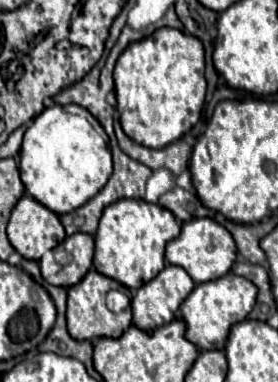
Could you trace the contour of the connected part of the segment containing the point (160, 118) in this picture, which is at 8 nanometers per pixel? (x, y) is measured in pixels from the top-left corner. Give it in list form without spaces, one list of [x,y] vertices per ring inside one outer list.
[[[157,28],[151,36],[131,42],[115,64],[115,94],[119,122],[125,134],[151,148],[167,146],[189,132],[201,118],[205,102],[203,44],[193,34]]]

